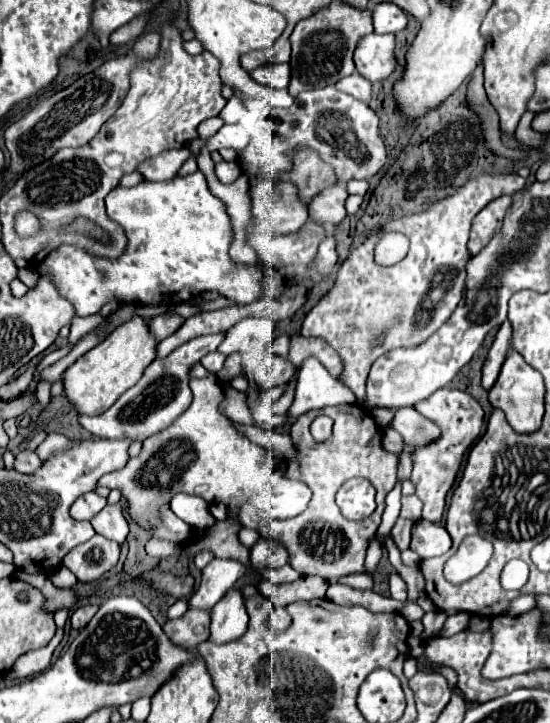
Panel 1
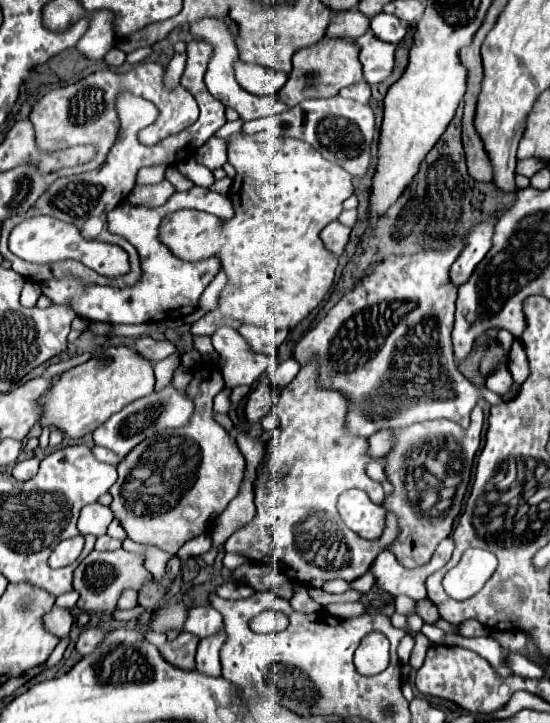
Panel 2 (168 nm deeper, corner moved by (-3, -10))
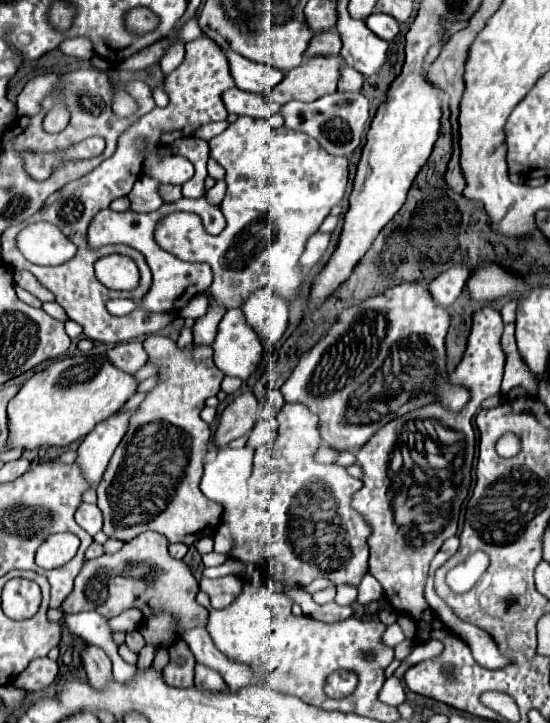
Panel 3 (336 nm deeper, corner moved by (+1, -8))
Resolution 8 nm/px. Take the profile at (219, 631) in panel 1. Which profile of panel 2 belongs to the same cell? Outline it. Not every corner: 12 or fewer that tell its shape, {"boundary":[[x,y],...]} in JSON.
{"boundary":[[225,633],[199,641],[197,671],[221,675]]}

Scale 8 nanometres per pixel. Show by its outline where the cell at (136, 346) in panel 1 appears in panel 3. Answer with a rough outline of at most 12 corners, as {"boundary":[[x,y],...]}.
{"boundary":[[67,357],[9,401],[11,447],[63,447],[115,415],[135,375]]}

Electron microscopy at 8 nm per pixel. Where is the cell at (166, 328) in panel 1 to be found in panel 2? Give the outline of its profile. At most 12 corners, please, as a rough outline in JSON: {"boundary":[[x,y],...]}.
{"boundary":[[139,337],[135,349],[151,363],[177,351],[171,341]]}

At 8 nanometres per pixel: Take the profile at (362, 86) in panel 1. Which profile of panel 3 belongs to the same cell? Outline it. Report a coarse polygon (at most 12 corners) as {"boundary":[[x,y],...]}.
{"boundary":[[347,65],[341,67],[339,91],[359,93],[363,77]]}

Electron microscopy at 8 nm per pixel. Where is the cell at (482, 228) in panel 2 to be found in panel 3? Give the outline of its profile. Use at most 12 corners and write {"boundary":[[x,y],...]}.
{"boundary":[[469,265],[449,267],[429,283],[439,305],[449,307],[471,275]]}

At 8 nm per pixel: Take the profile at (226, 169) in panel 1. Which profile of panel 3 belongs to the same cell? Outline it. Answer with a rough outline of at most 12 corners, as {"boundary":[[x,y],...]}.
{"boundary":[[181,155],[145,157],[145,173],[159,183],[183,185],[193,163]]}

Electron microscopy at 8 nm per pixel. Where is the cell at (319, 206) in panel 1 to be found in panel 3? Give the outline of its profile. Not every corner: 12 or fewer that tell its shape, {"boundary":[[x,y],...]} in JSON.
{"boundary":[[317,231],[309,237],[303,265],[313,267],[325,255],[331,233]]}

